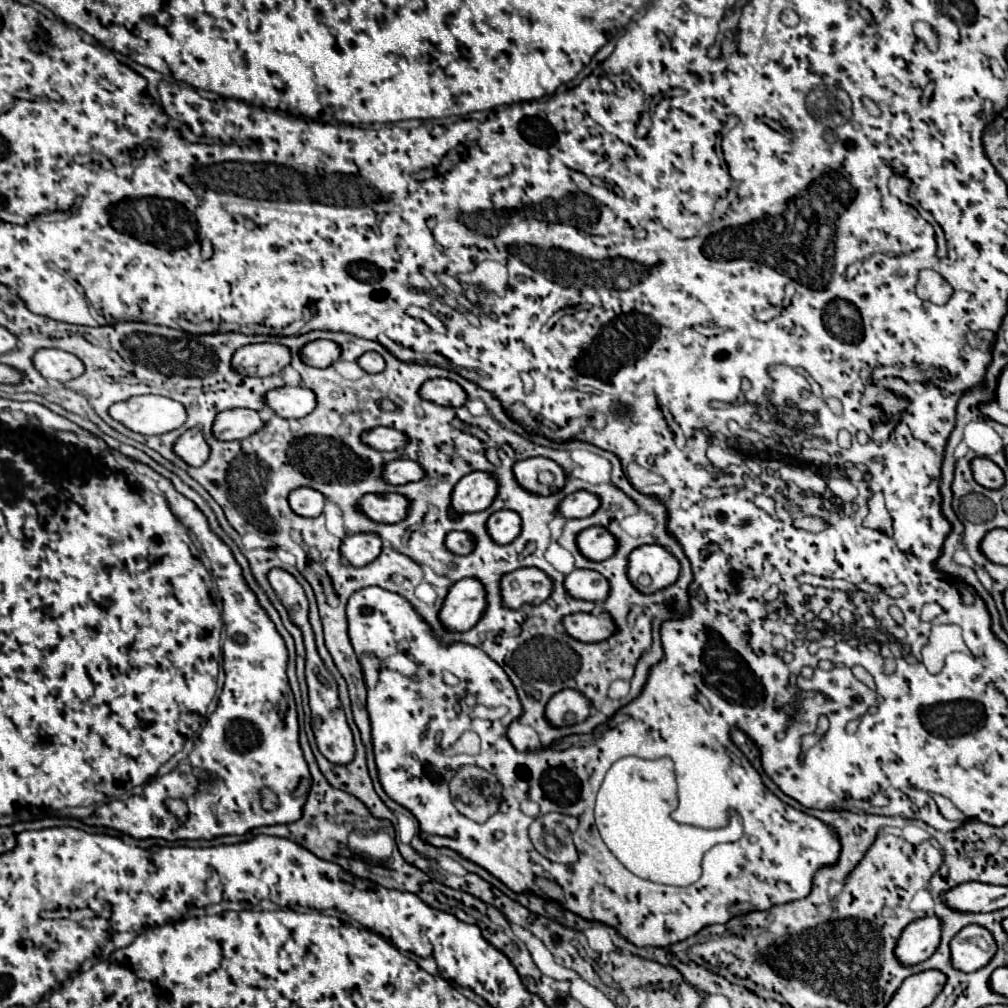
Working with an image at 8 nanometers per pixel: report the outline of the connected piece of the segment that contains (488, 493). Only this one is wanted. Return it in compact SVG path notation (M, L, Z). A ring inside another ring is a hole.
M471 472L463 476L451 494L451 508L459 514L481 512L495 500L497 484L487 472Z

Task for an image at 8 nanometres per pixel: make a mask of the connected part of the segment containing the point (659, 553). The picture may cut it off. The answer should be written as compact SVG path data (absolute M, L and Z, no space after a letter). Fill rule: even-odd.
M639 546L629 554L627 578L643 594L659 592L671 586L679 576L679 562L661 546ZM643 574L649 576L649 584L643 584Z

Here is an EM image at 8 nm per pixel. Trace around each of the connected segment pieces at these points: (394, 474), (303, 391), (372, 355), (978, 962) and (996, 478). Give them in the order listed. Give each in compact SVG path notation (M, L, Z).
M393 460L393 462L387 462L383 466L383 472L381 472L383 480L387 484L393 484L393 486L399 486L399 484L407 484L407 482L417 482L425 476L423 468L413 462L413 460Z
M275 388L265 394L265 406L271 408L281 418L303 418L315 408L315 394L309 388Z
M365 352L363 356L357 358L357 364L369 374L377 374L377 372L381 372L385 368L385 362L377 352Z
M971 924L953 936L953 940L949 942L949 950L955 970L975 972L983 968L995 954L995 940L991 932L987 932L987 928Z
M973 458L971 460L971 472L977 484L985 488L1001 488L1003 486L1003 472L1001 468L991 462L989 458Z

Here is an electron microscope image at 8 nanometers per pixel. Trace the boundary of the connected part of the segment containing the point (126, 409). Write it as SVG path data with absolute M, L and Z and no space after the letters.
M133 396L109 408L109 416L139 434L165 434L187 420L183 404L165 396Z

